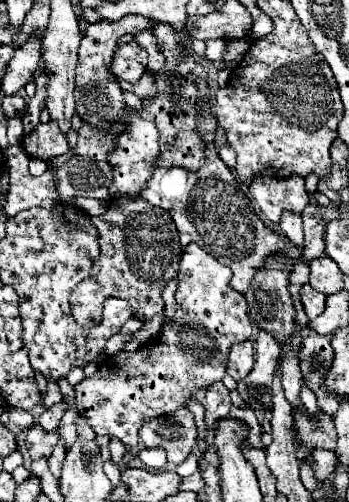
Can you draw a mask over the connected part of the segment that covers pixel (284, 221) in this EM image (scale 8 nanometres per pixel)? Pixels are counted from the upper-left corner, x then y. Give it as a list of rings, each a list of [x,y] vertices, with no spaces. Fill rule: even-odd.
[[[293,212],[283,214],[279,226],[281,226],[283,236],[289,238],[291,244],[295,244],[297,248],[303,248],[303,222],[299,214],[293,214]]]

